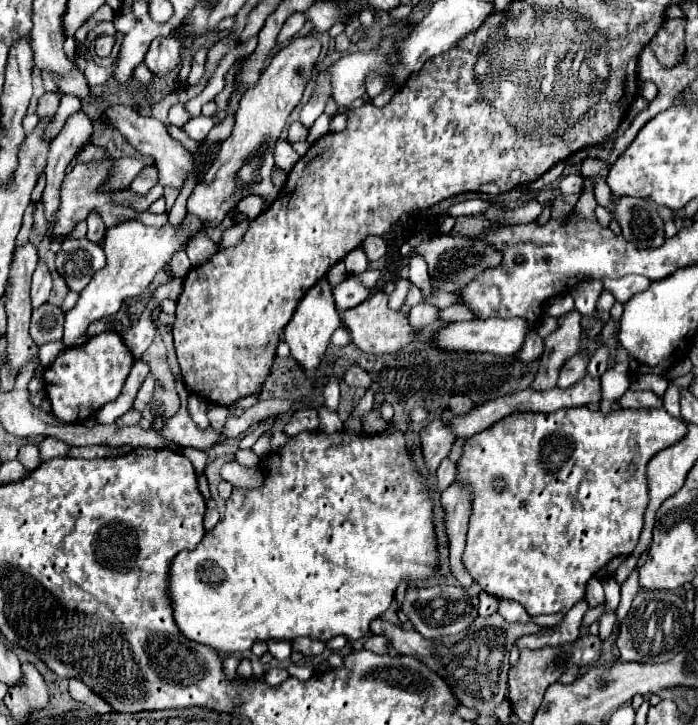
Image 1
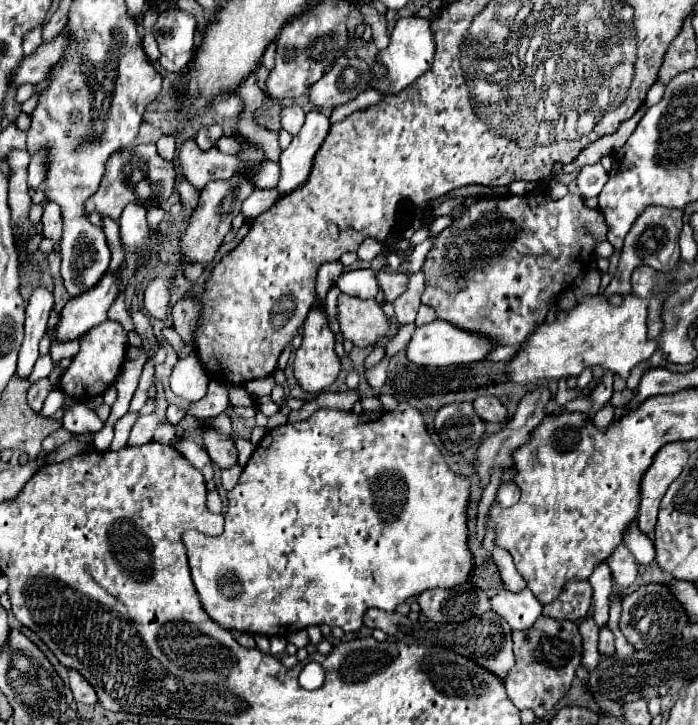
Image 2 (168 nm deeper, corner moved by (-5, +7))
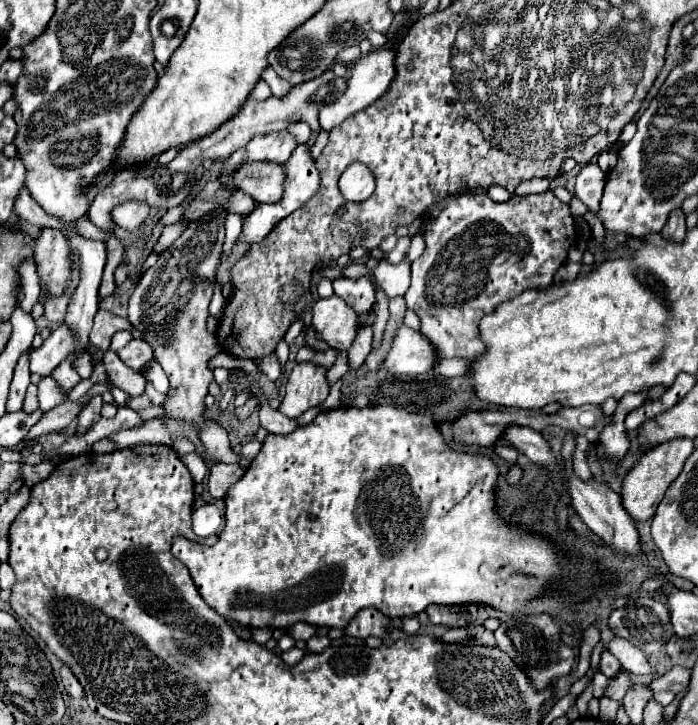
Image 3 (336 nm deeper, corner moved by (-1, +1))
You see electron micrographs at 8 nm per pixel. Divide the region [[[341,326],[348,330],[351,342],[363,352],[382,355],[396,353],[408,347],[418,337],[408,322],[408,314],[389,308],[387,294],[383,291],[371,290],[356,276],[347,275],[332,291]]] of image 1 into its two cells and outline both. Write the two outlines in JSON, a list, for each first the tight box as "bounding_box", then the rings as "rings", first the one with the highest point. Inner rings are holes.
[{"bounding_box":[332,275,372,312],"rings":[[[347,275],[347,278],[340,282],[332,291],[337,312],[358,306],[370,296],[372,290],[366,287],[356,276]]]},{"bounding_box":[339,290,418,355],"rings":[[[372,290],[364,302],[339,313],[341,326],[350,332],[351,342],[363,352],[374,355],[396,353],[408,347],[418,337],[418,332],[408,322],[407,312],[389,308],[387,300],[385,292]]]}]

